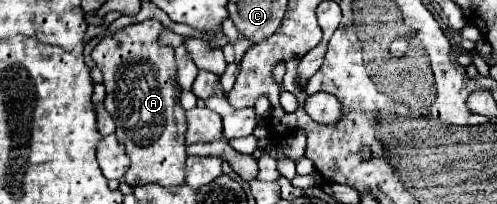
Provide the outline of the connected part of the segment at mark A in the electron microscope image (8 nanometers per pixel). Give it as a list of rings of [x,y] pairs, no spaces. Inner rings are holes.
[[[143,21],[119,29],[107,35],[91,53],[91,59],[103,73],[103,83],[107,89],[105,109],[113,117],[117,129],[117,141],[125,145],[125,153],[131,165],[125,173],[125,183],[147,185],[159,183],[165,187],[183,185],[183,165],[185,153],[185,111],[179,105],[181,89],[175,81],[175,59],[171,47],[159,45],[161,23]]]

